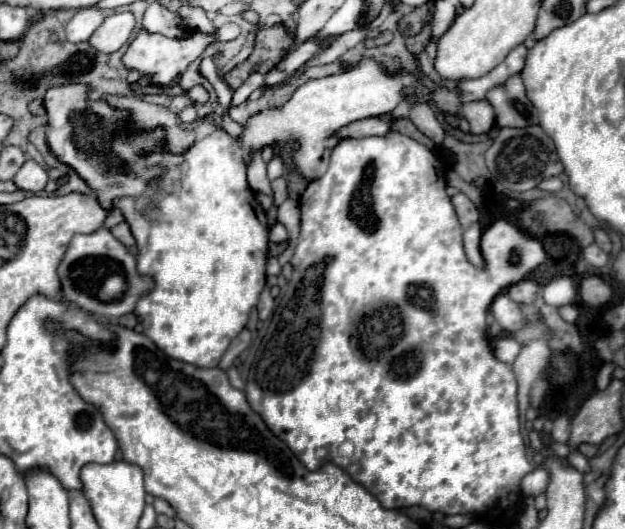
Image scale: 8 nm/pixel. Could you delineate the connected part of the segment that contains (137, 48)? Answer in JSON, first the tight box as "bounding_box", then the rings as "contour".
{"bounding_box":[123,23,241,85],"contour":[[[225,23],[217,35],[203,35],[199,31],[191,31],[189,39],[185,41],[179,41],[179,39],[169,39],[165,35],[159,35],[159,33],[147,33],[147,31],[139,31],[137,37],[131,41],[125,57],[123,57],[123,63],[129,67],[129,69],[135,69],[139,71],[141,75],[147,75],[153,83],[157,85],[169,85],[173,79],[179,79],[185,69],[189,67],[191,61],[199,59],[199,55],[203,53],[203,49],[213,43],[213,41],[233,41],[237,39],[241,33],[241,27],[237,23]]]}

